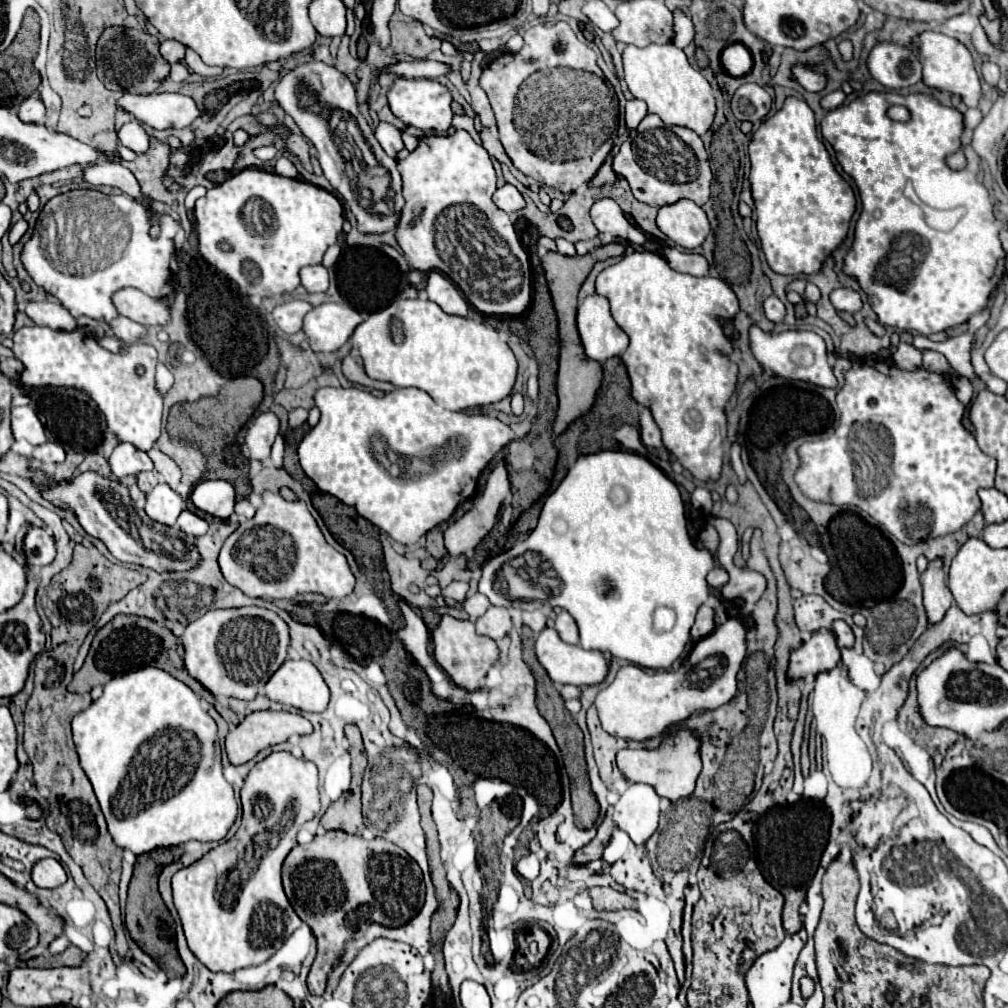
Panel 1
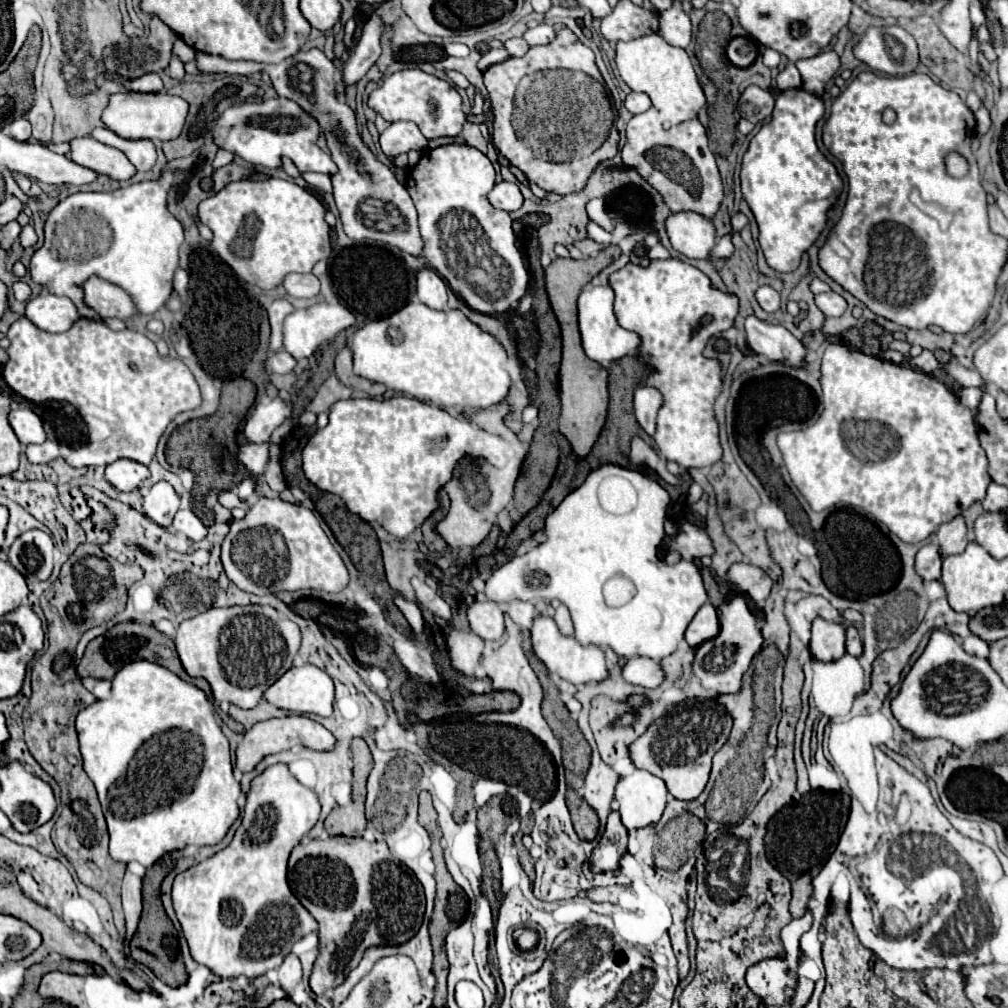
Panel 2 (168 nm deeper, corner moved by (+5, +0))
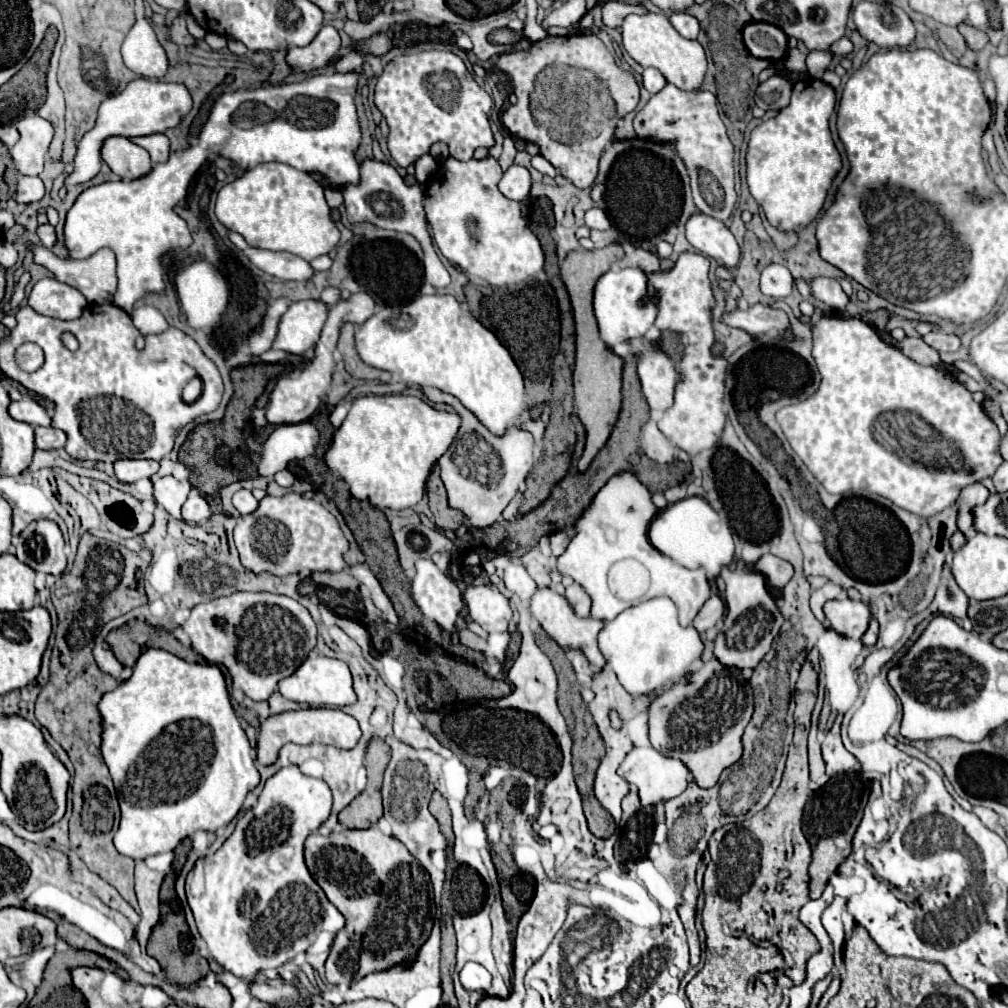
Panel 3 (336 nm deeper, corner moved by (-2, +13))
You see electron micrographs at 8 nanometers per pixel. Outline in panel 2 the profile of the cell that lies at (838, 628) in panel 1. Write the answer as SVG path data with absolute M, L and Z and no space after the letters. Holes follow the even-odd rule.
M853 625L847 627L847 653L859 657L863 653L863 643L861 643L861 637L857 633L857 629Z

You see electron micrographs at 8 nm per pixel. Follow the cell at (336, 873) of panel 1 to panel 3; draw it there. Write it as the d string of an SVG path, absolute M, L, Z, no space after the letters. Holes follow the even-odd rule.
M376 826L366 830L340 830L328 836L314 832L306 838L304 860L318 886L346 920L344 928L336 934L330 956L326 960L326 980L330 984L350 982L352 978L358 980L364 974L392 966L392 962L412 960L412 954L416 954L416 950L424 944L424 938L428 938L434 924L434 892L428 872L400 840L382 834Z

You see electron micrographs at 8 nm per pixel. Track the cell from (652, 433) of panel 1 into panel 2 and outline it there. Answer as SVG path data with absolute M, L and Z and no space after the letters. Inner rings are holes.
M637 387L635 389L635 417L647 435L655 433L655 419L661 409L663 397L655 387Z

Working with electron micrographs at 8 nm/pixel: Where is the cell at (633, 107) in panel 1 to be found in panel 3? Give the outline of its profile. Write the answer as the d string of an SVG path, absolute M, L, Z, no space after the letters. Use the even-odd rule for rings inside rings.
M646 68L642 72L642 84L650 94L658 94L666 86L666 80L656 68Z

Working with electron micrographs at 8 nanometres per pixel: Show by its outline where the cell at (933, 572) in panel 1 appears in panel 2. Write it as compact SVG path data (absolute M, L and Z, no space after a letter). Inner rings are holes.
M957 515L957 519L951 519L949 523L943 523L937 533L935 533L939 547L941 547L941 555L955 555L965 551L967 543L969 543L969 533L967 533L967 525L965 525L965 517Z

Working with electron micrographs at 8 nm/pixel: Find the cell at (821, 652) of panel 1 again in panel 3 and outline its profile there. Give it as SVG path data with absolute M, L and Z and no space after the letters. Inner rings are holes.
M850 598L828 600L824 604L824 614L830 624L830 630L834 630L836 634L844 638L854 638L854 640L862 638L862 634L868 628L868 620L870 620L868 604L854 602Z

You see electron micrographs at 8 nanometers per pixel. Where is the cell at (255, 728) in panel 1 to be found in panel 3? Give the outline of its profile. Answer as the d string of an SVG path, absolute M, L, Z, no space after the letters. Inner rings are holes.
M300 708L300 710L288 710L288 712L280 712L274 716L268 716L260 730L258 730L258 756L256 760L260 764L272 764L278 756L278 750L288 744L312 744L312 742L320 742L320 744L332 744L336 748L352 748L356 746L356 742L360 740L360 726L358 722L344 714L342 710L332 710L332 708Z

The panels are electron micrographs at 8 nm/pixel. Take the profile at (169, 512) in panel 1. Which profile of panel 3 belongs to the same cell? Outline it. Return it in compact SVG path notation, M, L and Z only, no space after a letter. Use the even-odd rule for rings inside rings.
M174 476L154 478L154 500L170 516L180 518L180 508L190 492L190 482L178 482Z

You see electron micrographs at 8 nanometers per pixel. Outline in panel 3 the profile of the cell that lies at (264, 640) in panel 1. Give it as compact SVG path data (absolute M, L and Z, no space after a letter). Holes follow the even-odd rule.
M234 592L230 596L198 604L192 608L182 628L188 634L192 648L204 656L206 662L224 666L232 676L232 686L240 688L252 700L266 700L272 692L276 692L278 682L290 676L316 646L316 622L310 612L296 600L270 592Z

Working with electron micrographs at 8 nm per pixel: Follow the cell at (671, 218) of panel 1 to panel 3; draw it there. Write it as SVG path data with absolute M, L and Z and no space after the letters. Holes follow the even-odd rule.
M700 212L692 214L686 222L686 238L698 252L722 260L726 268L738 264L740 246L724 222Z

